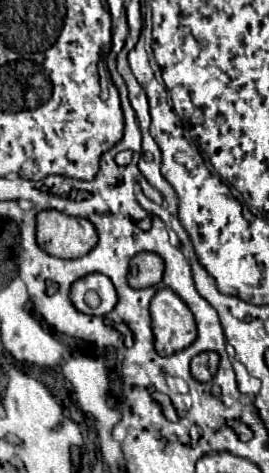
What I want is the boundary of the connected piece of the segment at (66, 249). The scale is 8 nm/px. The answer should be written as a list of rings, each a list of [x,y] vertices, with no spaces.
[[[43,210],[37,214],[37,242],[51,256],[81,258],[97,246],[97,232],[87,218]]]

